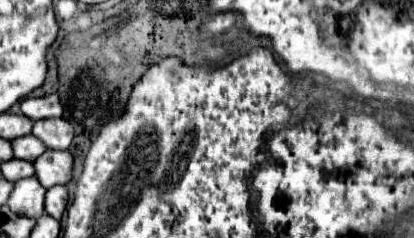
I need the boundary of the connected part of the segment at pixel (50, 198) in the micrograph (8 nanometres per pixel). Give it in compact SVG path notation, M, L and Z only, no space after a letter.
M57 185L57 187L47 189L47 195L45 195L45 211L53 219L61 221L61 217L65 213L65 207L67 207L67 187Z

